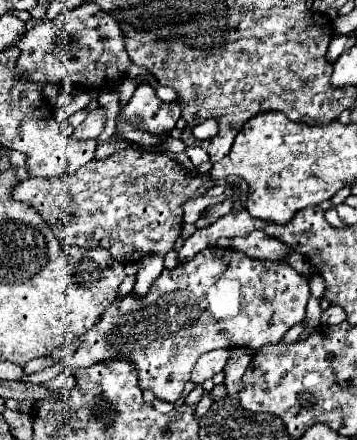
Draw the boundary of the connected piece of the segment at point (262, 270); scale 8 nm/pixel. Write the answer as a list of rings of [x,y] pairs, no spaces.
[[[207,248],[195,260],[187,264],[179,264],[173,270],[163,270],[161,276],[153,282],[151,290],[143,298],[135,298],[133,294],[117,300],[107,306],[103,320],[95,324],[95,328],[83,334],[83,344],[79,346],[73,360],[65,364],[55,364],[41,372],[29,374],[29,382],[43,384],[55,378],[63,370],[89,368],[101,360],[109,358],[127,358],[137,364],[139,384],[143,390],[151,390],[155,396],[177,402],[183,394],[185,384],[189,382],[189,374],[195,368],[195,362],[201,354],[215,348],[261,348],[265,344],[277,344],[285,336],[285,332],[299,324],[305,318],[305,306],[311,298],[309,280],[297,274],[287,262],[261,262],[243,256],[231,248]]]

